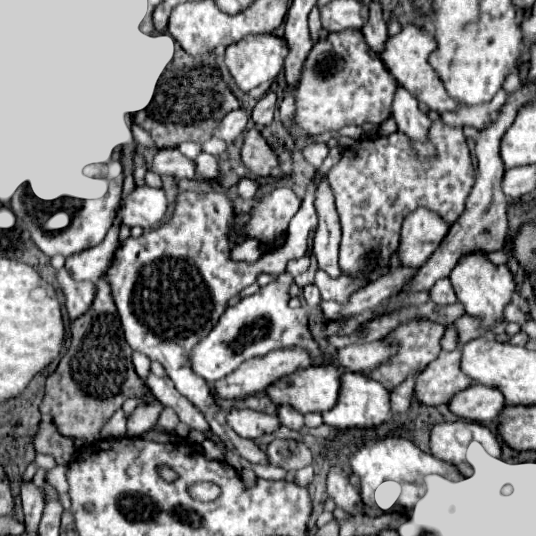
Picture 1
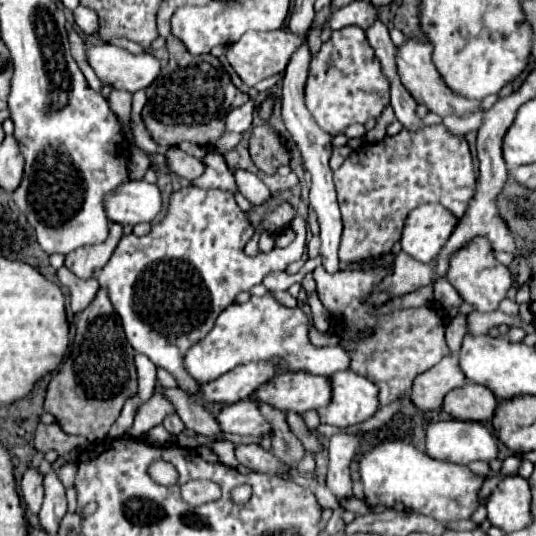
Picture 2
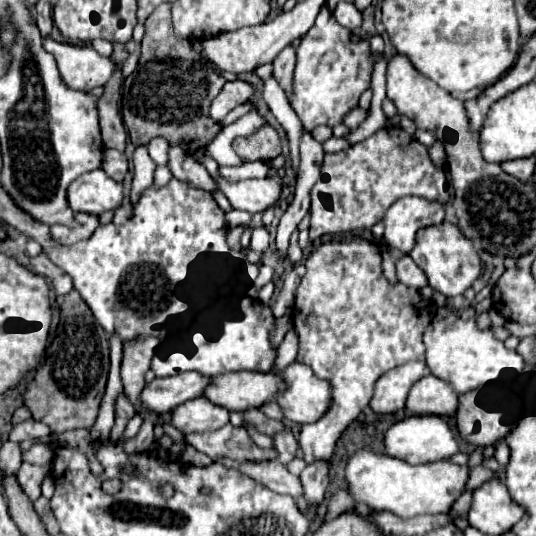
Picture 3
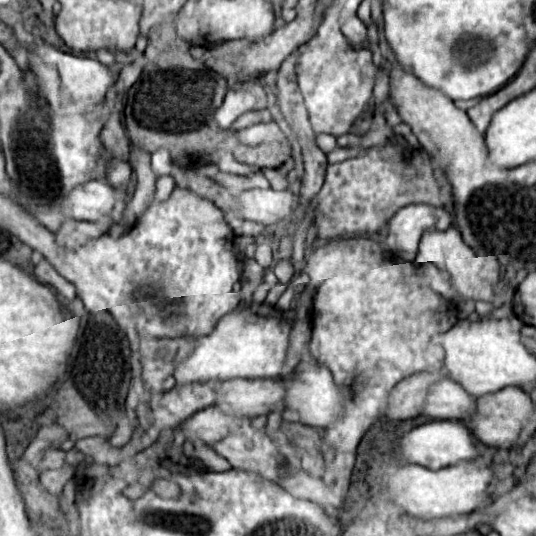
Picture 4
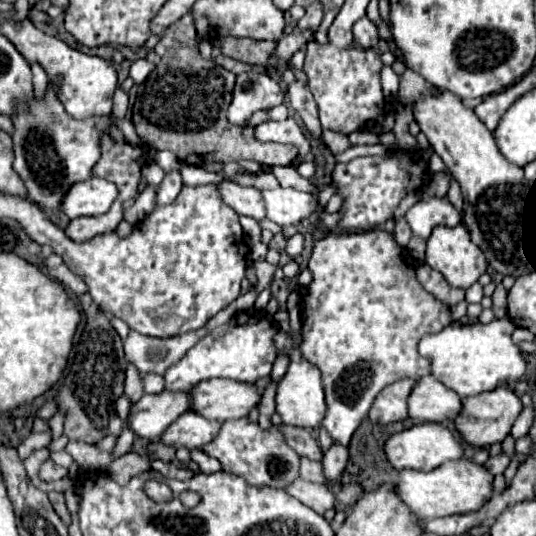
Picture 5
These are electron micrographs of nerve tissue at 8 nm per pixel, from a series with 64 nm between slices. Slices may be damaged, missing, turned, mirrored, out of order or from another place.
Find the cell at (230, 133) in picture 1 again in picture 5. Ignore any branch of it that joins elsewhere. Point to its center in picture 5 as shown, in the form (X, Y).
(254, 91)

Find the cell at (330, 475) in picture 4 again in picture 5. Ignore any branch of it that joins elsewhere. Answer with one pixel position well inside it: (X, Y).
(335, 460)

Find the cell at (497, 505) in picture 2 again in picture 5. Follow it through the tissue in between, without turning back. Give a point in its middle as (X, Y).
(520, 527)

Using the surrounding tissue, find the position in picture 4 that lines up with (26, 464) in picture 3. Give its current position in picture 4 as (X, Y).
(47, 470)

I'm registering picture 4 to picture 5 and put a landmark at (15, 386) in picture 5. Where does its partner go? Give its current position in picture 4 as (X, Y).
(23, 385)

